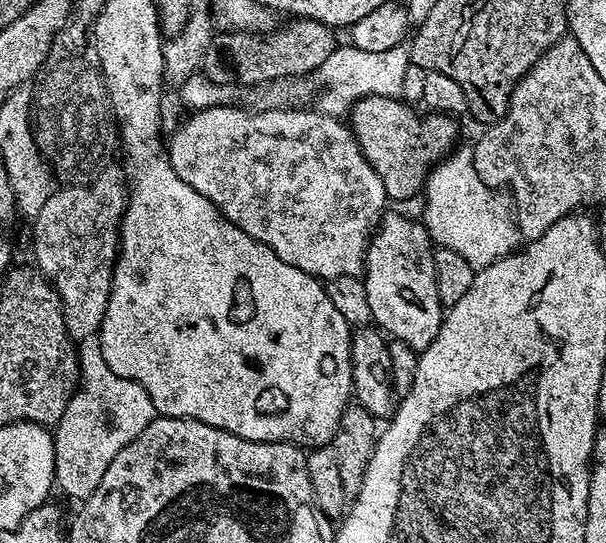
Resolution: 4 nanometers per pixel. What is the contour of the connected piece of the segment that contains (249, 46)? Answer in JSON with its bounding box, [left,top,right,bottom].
[202,17,336,86]

